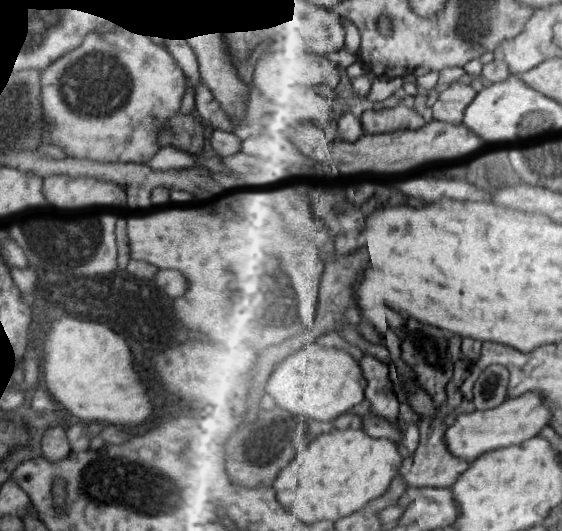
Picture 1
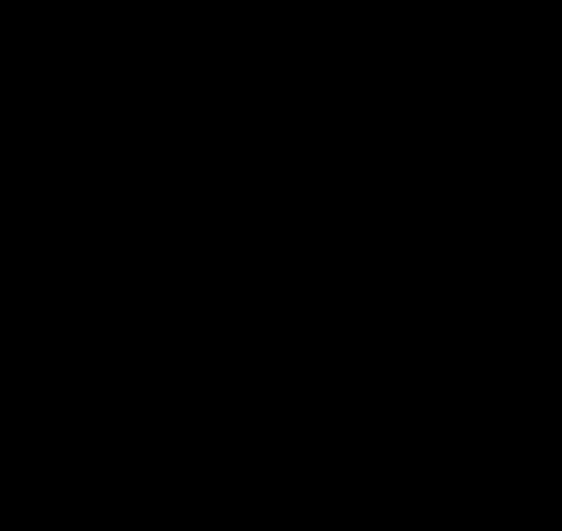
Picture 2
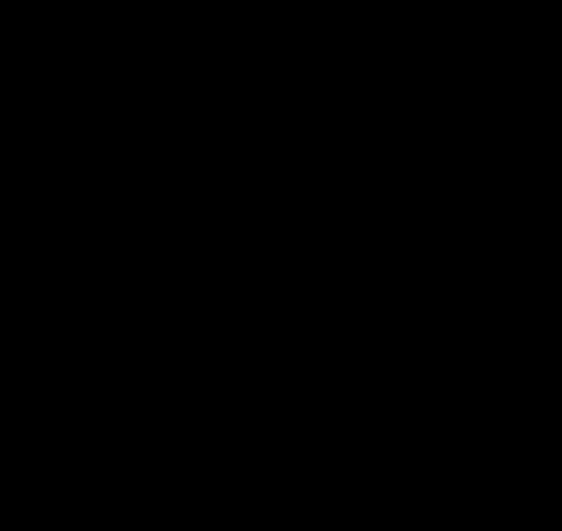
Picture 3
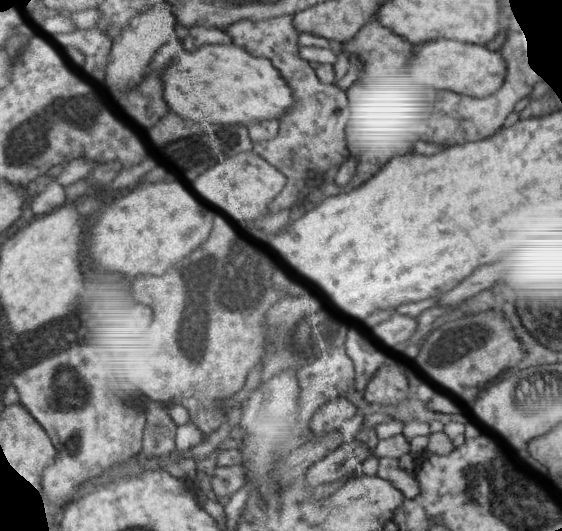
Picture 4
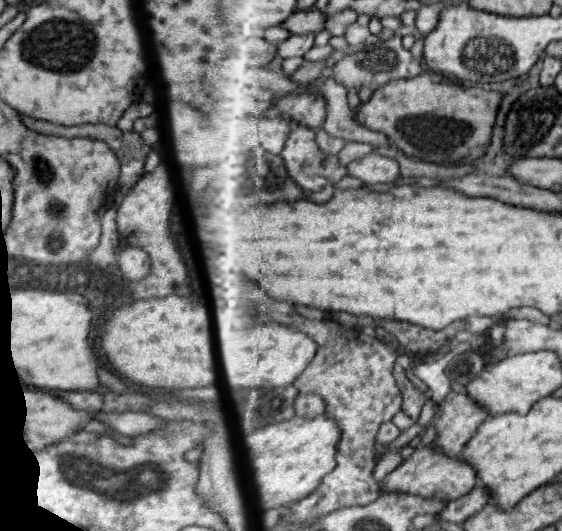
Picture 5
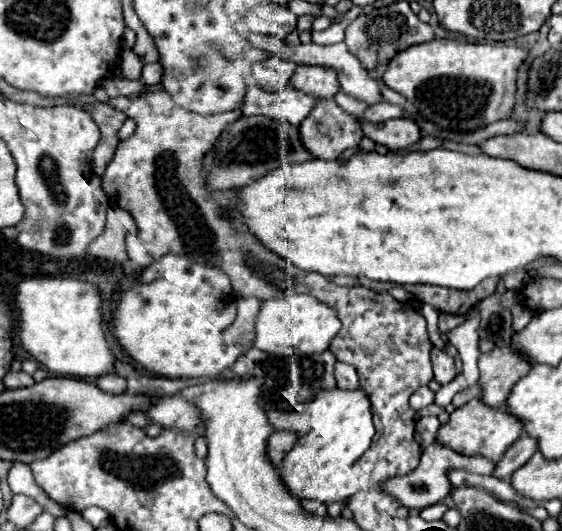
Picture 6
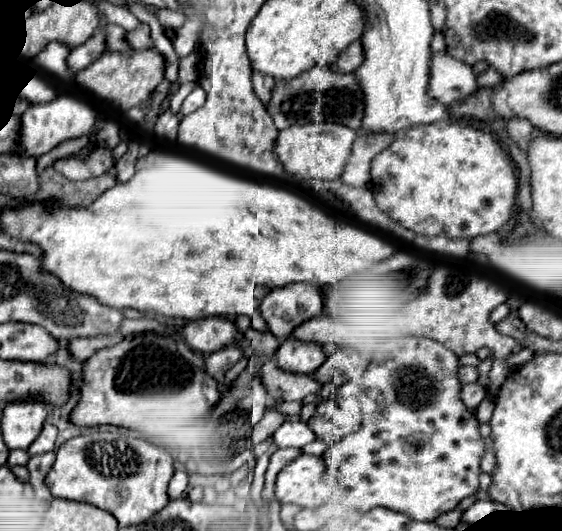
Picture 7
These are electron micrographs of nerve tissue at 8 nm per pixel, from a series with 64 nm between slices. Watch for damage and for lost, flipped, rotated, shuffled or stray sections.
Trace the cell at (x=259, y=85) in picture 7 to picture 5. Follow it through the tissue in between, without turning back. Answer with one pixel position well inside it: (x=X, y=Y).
(x=310, y=406)

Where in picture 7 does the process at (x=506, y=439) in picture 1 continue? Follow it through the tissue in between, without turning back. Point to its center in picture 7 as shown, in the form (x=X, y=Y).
(x=42, y=126)

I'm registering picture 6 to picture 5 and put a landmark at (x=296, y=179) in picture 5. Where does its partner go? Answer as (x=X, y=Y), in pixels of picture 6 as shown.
(x=316, y=147)

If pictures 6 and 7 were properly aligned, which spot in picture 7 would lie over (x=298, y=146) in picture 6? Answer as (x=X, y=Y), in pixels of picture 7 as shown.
(x=319, y=295)

